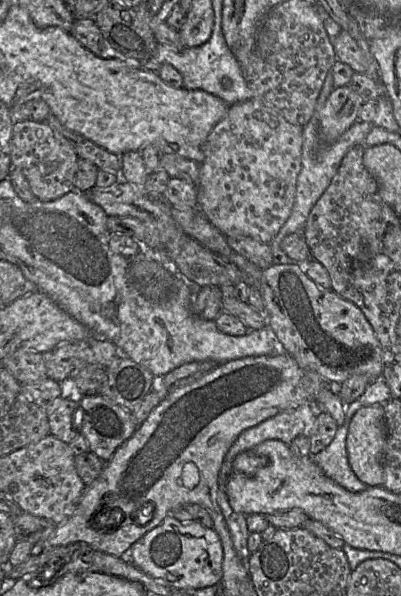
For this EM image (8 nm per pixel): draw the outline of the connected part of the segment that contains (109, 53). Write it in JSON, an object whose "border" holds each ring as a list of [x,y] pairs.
{"border":[[[75,18],[69,33],[85,48],[100,58],[119,59],[125,62],[129,67],[142,68],[142,65],[138,60],[124,56],[121,52],[111,46],[111,44],[102,36],[99,27],[93,19]]]}

